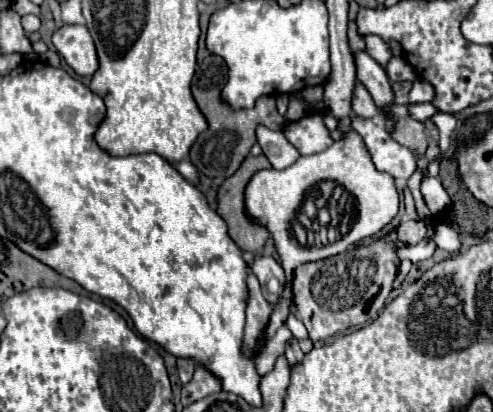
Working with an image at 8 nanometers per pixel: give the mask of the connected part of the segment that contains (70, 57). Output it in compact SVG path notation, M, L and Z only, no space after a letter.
M65 24L53 34L53 46L59 56L75 70L79 76L93 76L99 68L93 38L85 26Z

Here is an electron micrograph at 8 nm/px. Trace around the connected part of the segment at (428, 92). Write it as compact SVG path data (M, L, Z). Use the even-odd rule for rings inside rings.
M415 80L409 92L409 104L423 104L431 102L435 96L435 88L427 80Z

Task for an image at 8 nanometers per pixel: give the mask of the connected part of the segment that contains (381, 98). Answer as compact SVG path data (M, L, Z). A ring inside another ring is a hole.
M367 52L355 54L355 66L357 66L357 80L369 90L377 108L383 110L387 116L385 118L385 130L393 132L395 122L393 122L391 112L389 112L389 108L393 106L393 90L391 90L391 80L389 80L385 68L379 66Z

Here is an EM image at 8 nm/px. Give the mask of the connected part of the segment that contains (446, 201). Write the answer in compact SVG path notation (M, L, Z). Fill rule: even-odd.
M423 170L423 178L421 178L421 194L423 200L427 204L427 208L431 210L431 214L439 214L443 210L447 210L451 206L451 198L445 194L443 186L439 186L439 180L425 180L431 178L427 176L427 170Z

